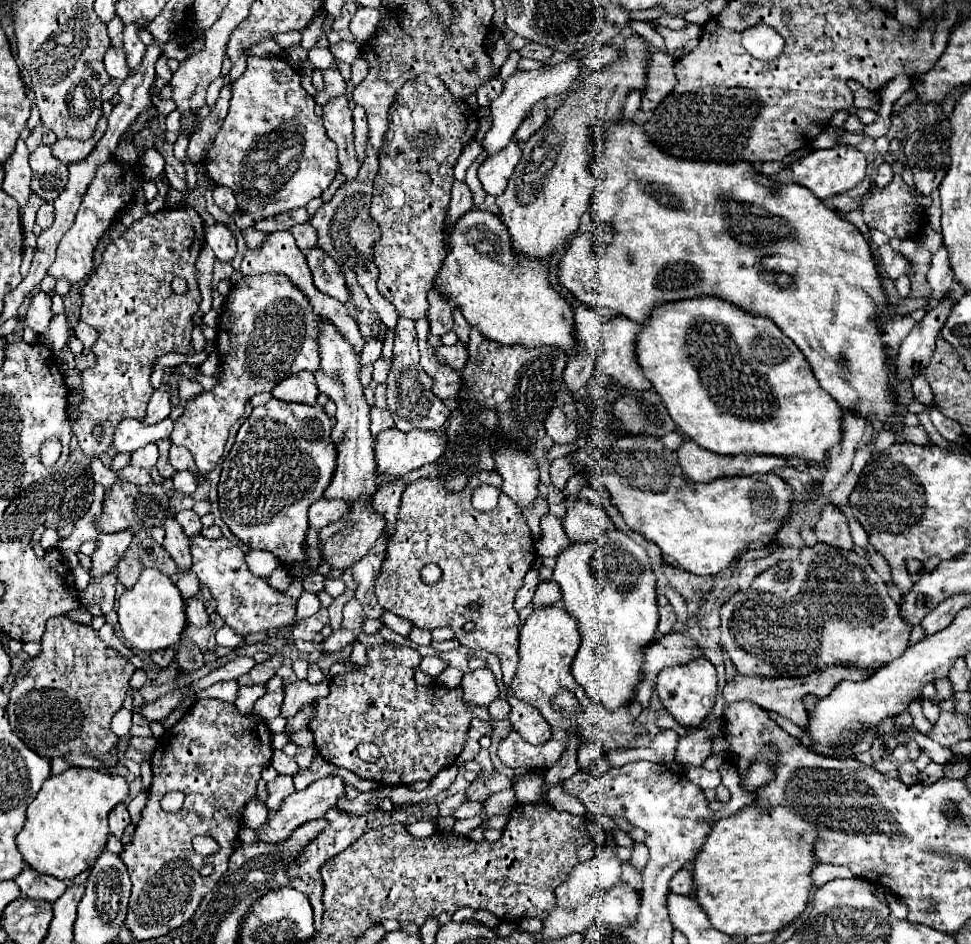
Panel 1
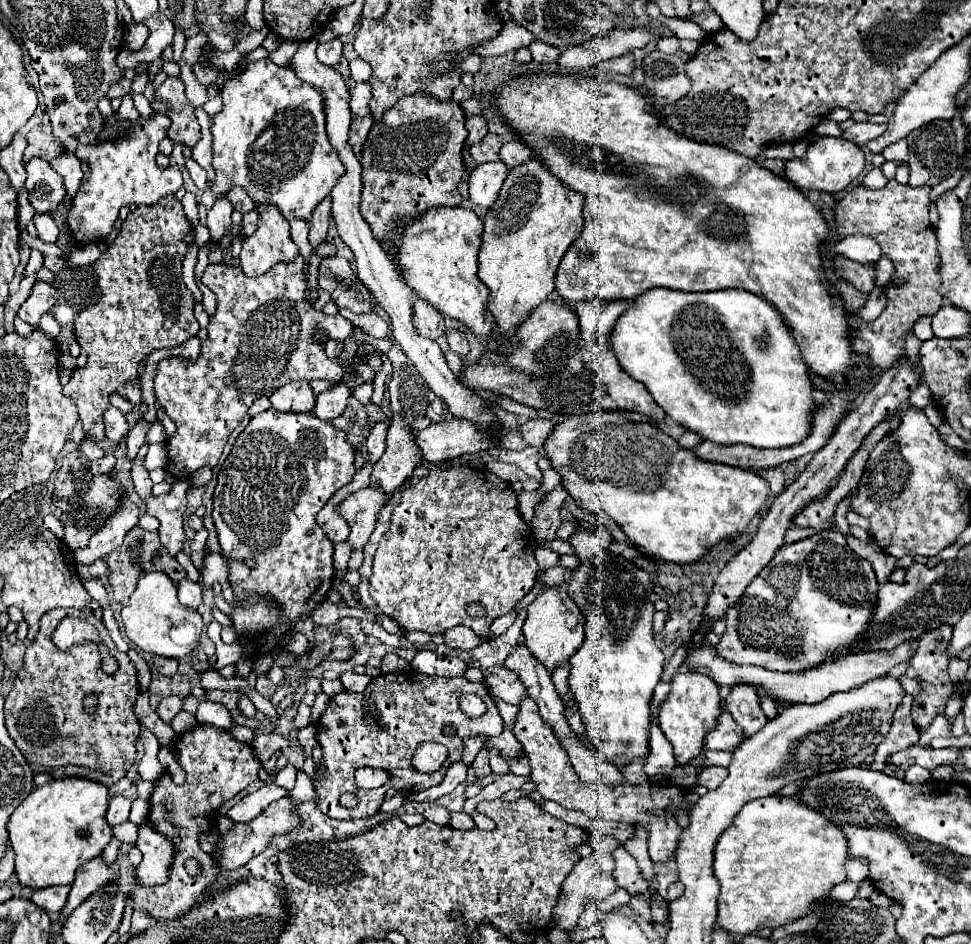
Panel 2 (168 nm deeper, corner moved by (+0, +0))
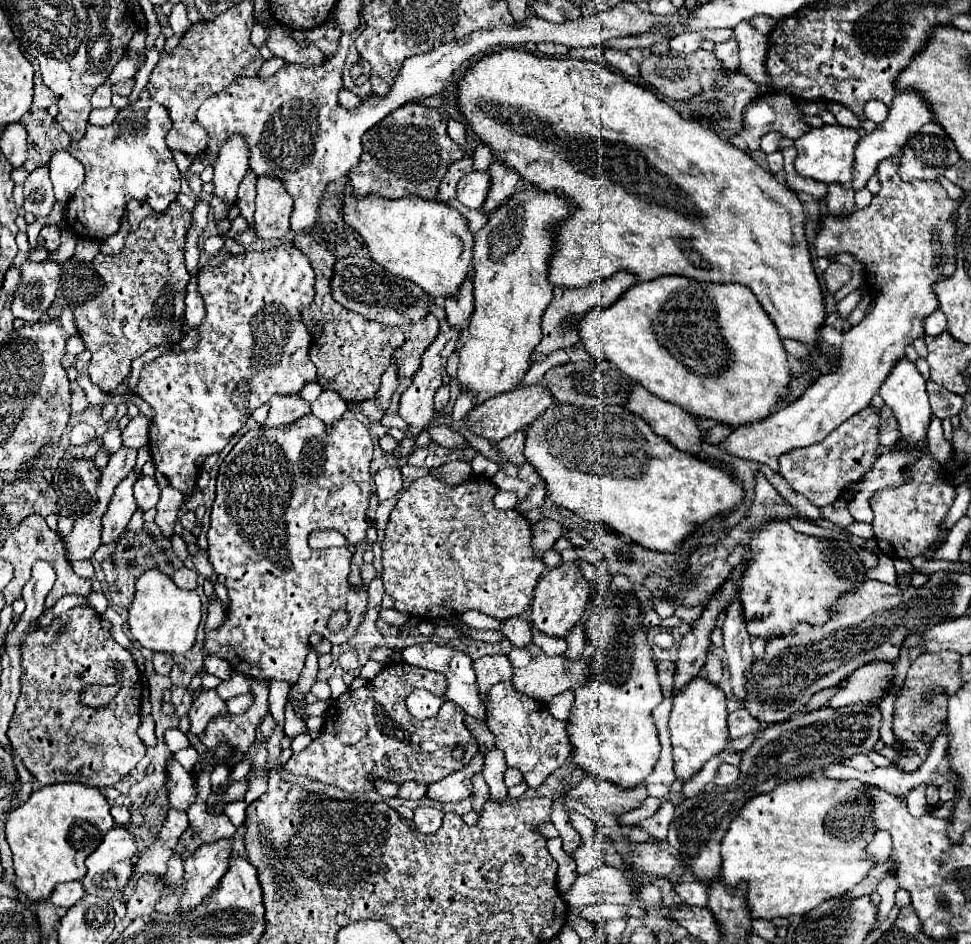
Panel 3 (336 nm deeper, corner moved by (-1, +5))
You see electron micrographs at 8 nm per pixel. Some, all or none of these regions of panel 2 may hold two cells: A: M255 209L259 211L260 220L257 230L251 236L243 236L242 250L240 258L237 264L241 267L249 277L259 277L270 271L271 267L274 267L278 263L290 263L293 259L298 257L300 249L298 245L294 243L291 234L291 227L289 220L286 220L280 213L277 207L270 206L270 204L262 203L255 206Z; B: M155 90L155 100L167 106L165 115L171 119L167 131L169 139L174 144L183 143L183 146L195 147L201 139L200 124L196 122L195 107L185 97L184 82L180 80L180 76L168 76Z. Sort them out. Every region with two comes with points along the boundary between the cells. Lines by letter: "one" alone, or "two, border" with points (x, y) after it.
A: one
B: one

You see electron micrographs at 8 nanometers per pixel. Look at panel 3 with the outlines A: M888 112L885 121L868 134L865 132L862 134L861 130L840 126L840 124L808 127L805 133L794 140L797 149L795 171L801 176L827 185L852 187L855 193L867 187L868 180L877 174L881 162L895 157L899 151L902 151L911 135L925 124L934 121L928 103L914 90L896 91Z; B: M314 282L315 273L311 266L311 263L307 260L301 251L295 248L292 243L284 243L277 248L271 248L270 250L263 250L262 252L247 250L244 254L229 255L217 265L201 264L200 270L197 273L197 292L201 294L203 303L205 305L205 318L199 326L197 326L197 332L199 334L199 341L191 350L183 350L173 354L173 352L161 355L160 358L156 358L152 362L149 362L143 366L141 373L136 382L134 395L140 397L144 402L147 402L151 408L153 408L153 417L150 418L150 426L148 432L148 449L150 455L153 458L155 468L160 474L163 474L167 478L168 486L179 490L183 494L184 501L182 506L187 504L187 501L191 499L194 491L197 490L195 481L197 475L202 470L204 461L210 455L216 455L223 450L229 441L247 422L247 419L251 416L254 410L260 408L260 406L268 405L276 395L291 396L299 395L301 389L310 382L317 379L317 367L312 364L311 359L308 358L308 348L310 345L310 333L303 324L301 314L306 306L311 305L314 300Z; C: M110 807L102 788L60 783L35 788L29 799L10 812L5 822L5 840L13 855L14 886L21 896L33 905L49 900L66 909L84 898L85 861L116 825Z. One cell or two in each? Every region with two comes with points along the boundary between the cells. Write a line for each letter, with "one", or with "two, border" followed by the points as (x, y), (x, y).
A: two, border (861, 133), (853, 152), (852, 186)
B: one
C: two, border (81, 880), (75, 879), (61, 882), (50, 893), (48, 899)

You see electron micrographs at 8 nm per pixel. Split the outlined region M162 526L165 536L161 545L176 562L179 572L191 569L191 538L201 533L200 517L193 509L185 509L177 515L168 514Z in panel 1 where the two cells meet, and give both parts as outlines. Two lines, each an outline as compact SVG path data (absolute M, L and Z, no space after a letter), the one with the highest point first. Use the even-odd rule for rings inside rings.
M185 509L174 516L187 537L194 538L195 535L201 533L203 525L200 522L200 517L194 513L193 509Z
M171 513L163 520L162 526L165 536L161 545L176 562L179 572L191 569L191 537L184 534L182 527Z

